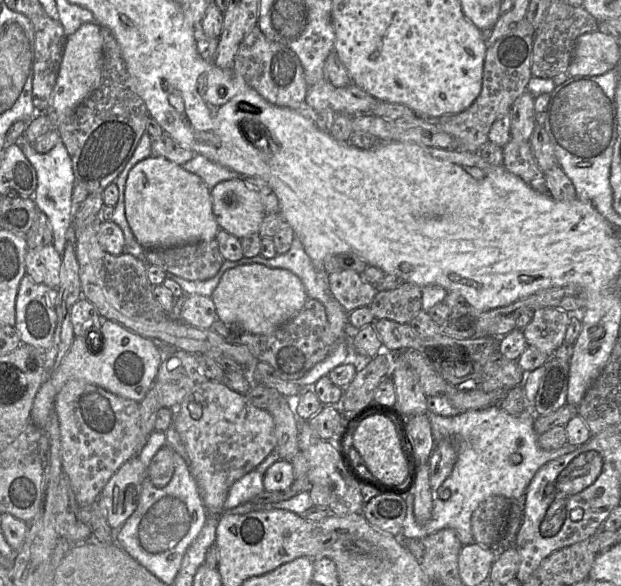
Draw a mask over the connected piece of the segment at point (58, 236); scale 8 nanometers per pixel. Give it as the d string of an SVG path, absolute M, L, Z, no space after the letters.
M62 141L58 142L49 152L41 154L35 151L33 143L17 142L24 155L33 165L37 175L37 187L30 197L34 200L37 209L47 216L52 233L53 246L62 255L66 245L66 232L72 226L75 208L72 204L72 192L75 186L75 176L72 169L72 161Z

